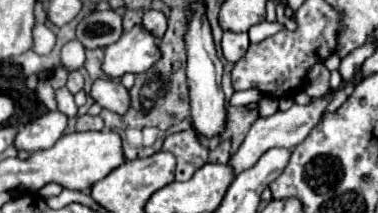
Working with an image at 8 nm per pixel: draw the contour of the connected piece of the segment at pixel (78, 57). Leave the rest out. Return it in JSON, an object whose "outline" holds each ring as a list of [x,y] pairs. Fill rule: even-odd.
{"outline":[[[79,45],[79,51],[62,51],[61,62],[68,72],[81,68],[85,62],[85,51],[83,47]]]}

